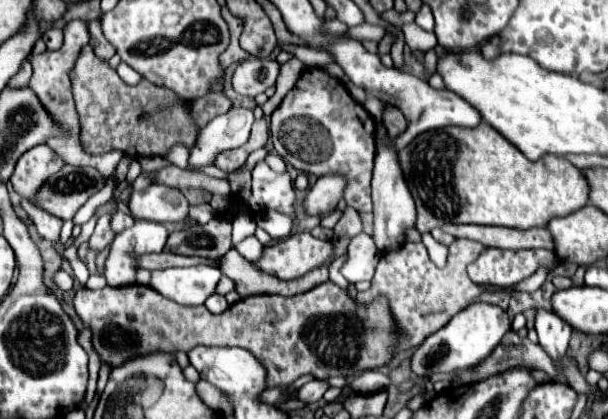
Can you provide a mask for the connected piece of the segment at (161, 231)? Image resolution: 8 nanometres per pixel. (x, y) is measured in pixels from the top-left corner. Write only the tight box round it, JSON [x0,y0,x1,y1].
[103,221,167,287]

